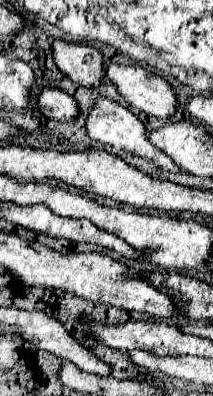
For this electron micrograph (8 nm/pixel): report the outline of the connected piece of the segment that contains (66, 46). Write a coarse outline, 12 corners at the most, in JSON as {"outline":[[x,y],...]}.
{"outline":[[52,42],[54,62],[84,88],[104,80],[102,54],[86,44]]}

